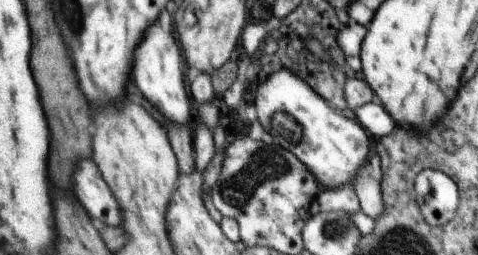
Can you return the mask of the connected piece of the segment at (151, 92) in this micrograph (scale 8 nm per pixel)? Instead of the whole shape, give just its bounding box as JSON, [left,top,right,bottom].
[134,25,190,125]

